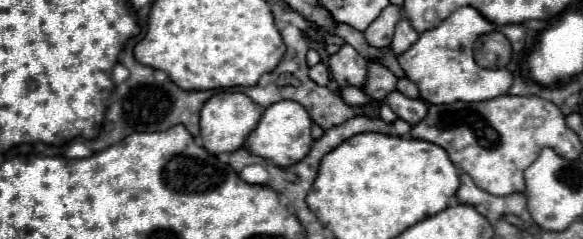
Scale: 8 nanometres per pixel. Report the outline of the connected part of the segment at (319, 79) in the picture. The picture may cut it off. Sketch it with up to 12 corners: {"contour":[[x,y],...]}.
{"contour":[[319,62],[309,68],[309,78],[319,86],[331,80],[327,66]]}

